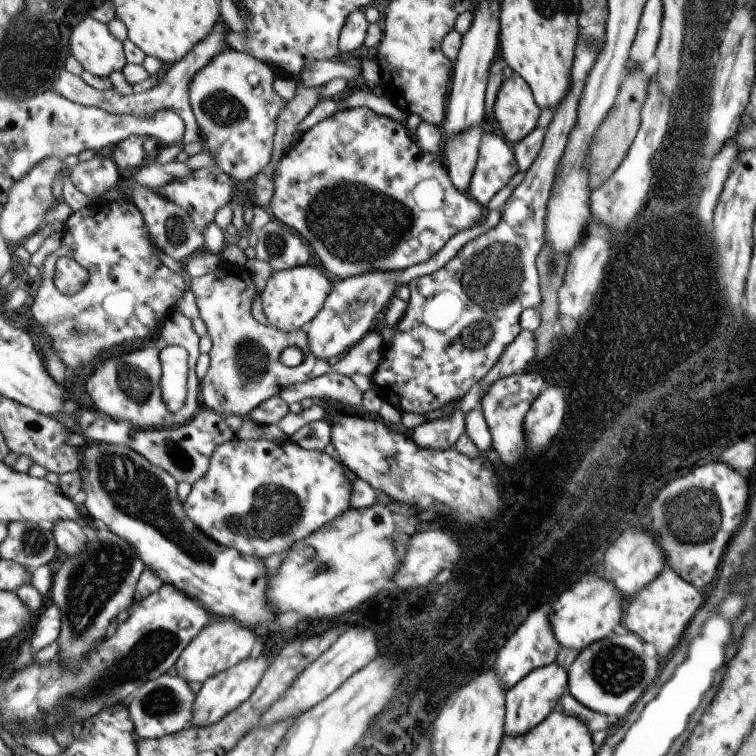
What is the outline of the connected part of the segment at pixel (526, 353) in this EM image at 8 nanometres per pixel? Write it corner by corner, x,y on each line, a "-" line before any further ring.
522,330
518,339
507,348
500,362
487,374
487,377
480,384
480,396
482,397
491,388
491,384
495,384
497,380
503,380
503,378
509,378
513,374
525,371
527,364
531,364
535,356
537,356
535,334
529,332
529,330

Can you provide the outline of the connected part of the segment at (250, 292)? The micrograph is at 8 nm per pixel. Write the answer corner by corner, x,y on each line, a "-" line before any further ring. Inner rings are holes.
224,264
217,272
190,279
190,287
200,309
200,318
207,322
208,336
213,340
210,367
203,378
201,402
203,406
215,410
218,414
241,416
245,420
257,406
279,396
285,388
329,372
337,372
347,377
362,374
369,378
377,373
379,364
373,364
369,354
382,351
386,344
383,340
385,336
371,332
332,366
328,360
321,360
311,354
306,328
297,332
283,332
253,317
252,305
257,288
253,283
253,276
243,268
-
289,346
297,346
305,352
305,362
301,366
289,368
281,362
281,354

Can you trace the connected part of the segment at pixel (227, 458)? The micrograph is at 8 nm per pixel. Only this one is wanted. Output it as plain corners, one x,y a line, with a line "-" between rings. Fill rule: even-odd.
236,438
213,452
209,472
192,485
184,506
191,520
209,538
244,556
263,559
289,551
296,543
314,535
323,526
347,513
347,510
355,508
351,504
352,498
353,482
348,469
327,452
306,450
289,438
281,441

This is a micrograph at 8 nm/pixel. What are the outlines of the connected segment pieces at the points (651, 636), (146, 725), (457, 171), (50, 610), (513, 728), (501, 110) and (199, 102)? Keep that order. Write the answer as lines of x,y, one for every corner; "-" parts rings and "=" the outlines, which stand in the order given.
665,568
658,579
643,588
632,602
626,603
624,622
630,633
635,633
652,643
657,654
665,656
679,642
685,626
689,624
691,616
697,612
701,602
701,594
691,584
687,584
687,581
682,580
669,568
=
166,674
141,686
128,702
129,714
135,724
135,732
138,737
157,739
191,727
195,698
197,698
197,694
191,690
189,682
179,675
=
475,126
445,141
445,166
455,188
463,194
469,192
485,130
485,126
=
48,602
32,636
32,648
37,652
57,642
61,637
62,622
61,608
57,604
=
557,661
550,666
537,668
506,695
505,736
523,736
542,724
556,710
570,688
568,670
=
514,73
499,90
493,108
495,129
513,145
518,144
538,128
541,110
527,80
=
228,49
195,74
190,102
207,150
235,182
252,180
273,158
279,114
287,102
273,90
274,70
247,52

